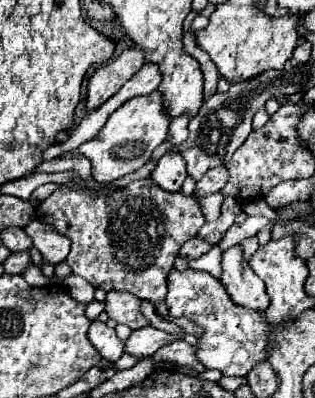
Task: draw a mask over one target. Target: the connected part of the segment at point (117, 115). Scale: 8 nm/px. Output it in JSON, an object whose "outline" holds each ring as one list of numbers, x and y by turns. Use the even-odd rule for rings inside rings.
{"outline":[[155,90,149,96,125,102,121,108,117,108,117,112,113,112,113,118,107,120,107,124,101,128,101,132,95,138,91,138,89,142,81,144,81,148,77,148,77,152,85,154,93,162,91,168,93,180,109,184,129,172,135,172,151,158,151,152,167,138,171,122,171,116,165,116,163,112,161,100,163,96]]}

